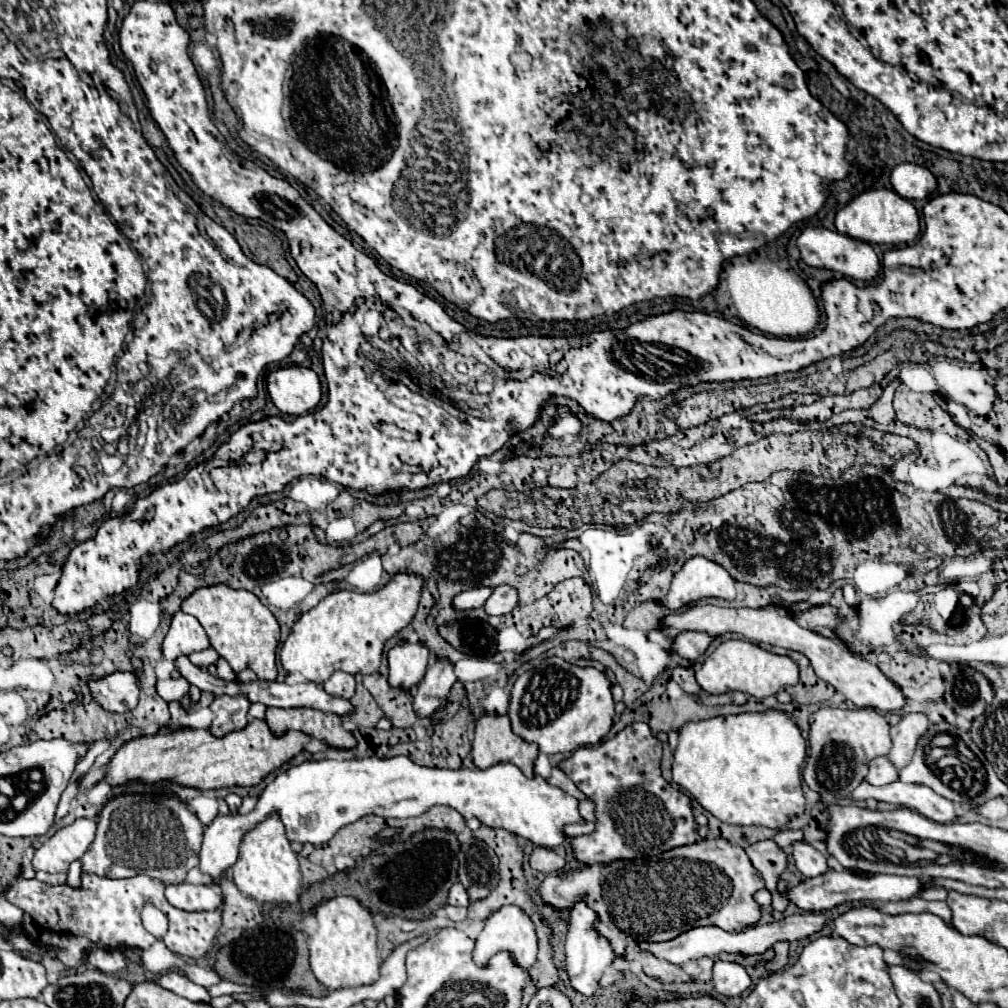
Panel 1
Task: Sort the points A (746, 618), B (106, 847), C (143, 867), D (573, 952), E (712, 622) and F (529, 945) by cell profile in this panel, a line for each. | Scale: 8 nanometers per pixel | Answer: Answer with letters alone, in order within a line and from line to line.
A E
B C
D
F

